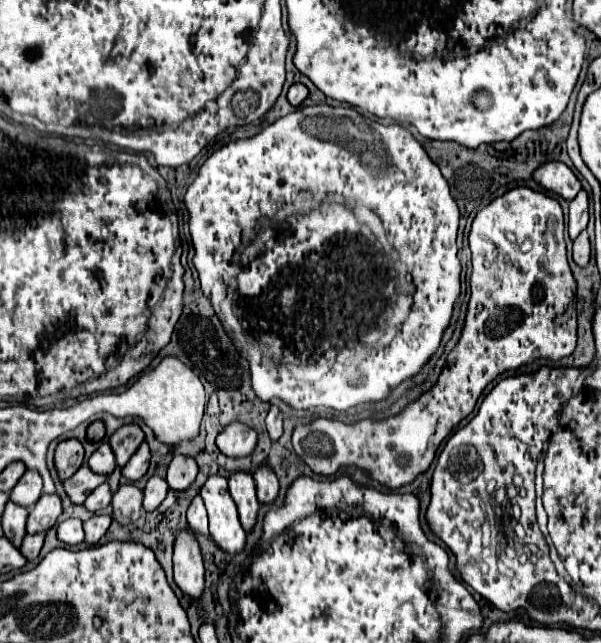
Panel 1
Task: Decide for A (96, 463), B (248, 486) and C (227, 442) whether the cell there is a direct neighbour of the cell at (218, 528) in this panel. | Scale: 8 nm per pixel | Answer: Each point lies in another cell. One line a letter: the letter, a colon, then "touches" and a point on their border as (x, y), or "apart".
A: apart
B: touches (236, 507)
C: apart

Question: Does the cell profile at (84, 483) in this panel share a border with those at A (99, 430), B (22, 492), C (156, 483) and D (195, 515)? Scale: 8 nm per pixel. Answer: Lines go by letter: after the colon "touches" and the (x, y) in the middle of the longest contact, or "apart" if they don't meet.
A: apart
B: apart
C: apart
D: apart

